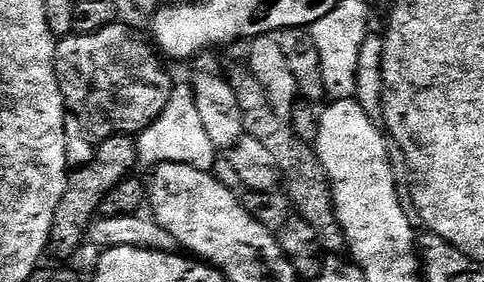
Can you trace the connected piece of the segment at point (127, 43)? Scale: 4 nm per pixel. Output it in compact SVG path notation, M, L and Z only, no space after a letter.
M113 21L92 35L73 33L67 38L61 38L56 44L57 71L60 74L64 102L69 112L89 132L101 135L101 140L108 140L112 136L139 136L165 111L175 94L176 81L173 81L153 44L145 39L138 32L123 27L120 21Z

